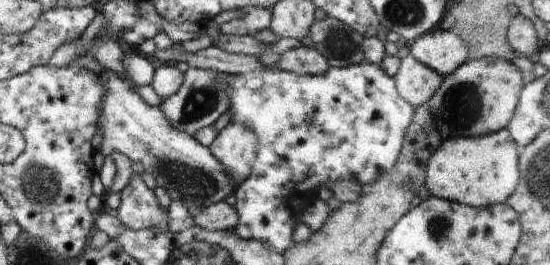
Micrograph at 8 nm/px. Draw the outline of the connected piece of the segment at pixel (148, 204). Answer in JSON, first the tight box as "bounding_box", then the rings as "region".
{"bounding_box":[117,172,169,231],"region":[[[134,172],[129,184],[121,190],[117,217],[129,229],[159,228],[169,231],[167,212],[159,206],[154,190],[145,185],[141,174]]]}

